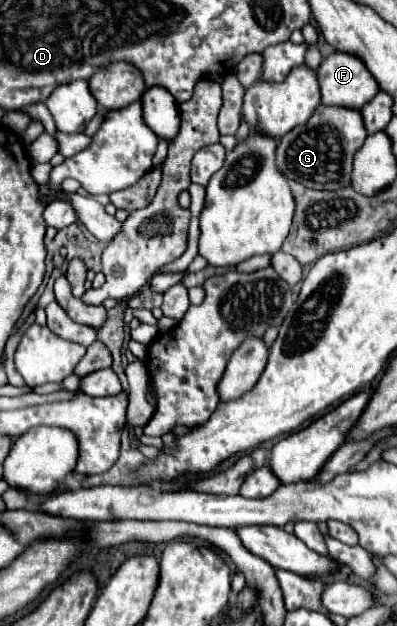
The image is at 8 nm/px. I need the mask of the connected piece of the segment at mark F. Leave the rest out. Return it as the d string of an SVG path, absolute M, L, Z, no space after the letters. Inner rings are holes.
M335 51L323 59L317 73L323 105L361 109L379 91L375 77L357 55Z

